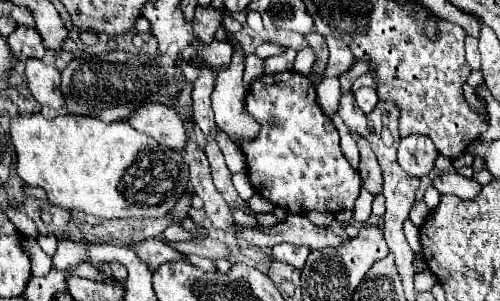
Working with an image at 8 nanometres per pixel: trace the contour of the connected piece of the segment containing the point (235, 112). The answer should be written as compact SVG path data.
M233 57L231 65L217 73L215 91L211 96L217 127L239 147L243 141L257 137L259 131L259 123L245 111L247 89L241 83L243 67L245 57Z

